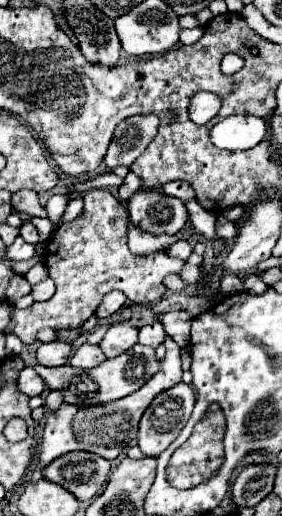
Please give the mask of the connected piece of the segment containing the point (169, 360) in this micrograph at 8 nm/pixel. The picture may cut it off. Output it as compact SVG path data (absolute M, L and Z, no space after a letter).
M167 334L164 346L167 349L167 355L161 361L159 371L135 393L131 393L131 395L127 395L119 401L111 401L111 403L105 403L105 405L93 405L93 407L77 407L77 405L63 403L57 411L53 411L45 417L39 465L35 467L35 471L32 473L32 482L35 483L43 479L41 469L47 467L51 461L55 461L55 457L61 457L65 453L91 451L91 453L97 453L105 459L115 459L123 453L125 447L129 447L135 441L139 419L141 419L143 411L151 405L151 401L163 389L171 389L171 385L177 385L181 381L181 373L183 373L181 371L181 347L173 339L169 339Z

